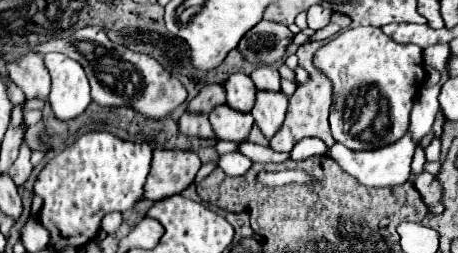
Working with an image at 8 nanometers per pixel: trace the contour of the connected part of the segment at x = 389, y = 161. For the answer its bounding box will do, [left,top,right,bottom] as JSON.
[327,133,415,187]

